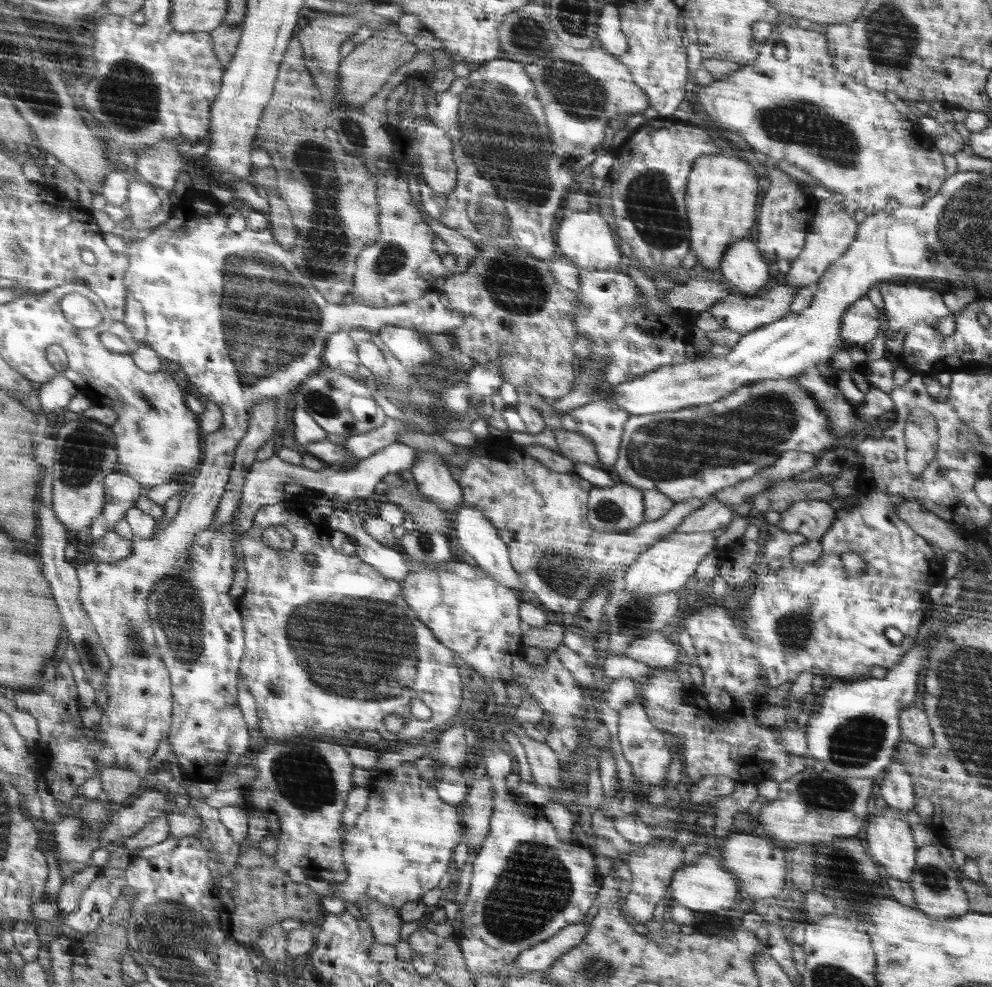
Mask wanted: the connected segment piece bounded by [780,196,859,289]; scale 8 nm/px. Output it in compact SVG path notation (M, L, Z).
M833 196L818 201L817 206L812 230L805 234L805 242L800 254L790 262L791 267L788 273L781 275L780 281L783 284L791 284L791 286L801 289L810 283L817 283L823 272L846 252L849 244L854 240L859 226L854 221L854 215L846 213L842 201Z

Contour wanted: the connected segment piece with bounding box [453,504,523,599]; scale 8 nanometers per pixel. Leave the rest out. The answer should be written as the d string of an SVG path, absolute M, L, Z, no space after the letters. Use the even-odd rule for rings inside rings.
M465 504L455 513L455 519L453 535L456 538L455 543L476 560L476 564L486 572L488 577L511 588L521 599L522 591L519 586L523 580L520 579L520 574L515 567L511 565L510 547L499 537L498 528L491 522L491 519L478 508Z

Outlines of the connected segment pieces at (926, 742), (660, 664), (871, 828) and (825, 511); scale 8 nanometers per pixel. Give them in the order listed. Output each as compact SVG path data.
M908 706L902 710L899 718L902 730L902 743L910 742L910 744L920 744L920 746L930 748L934 739L932 738L932 730L928 724L928 718L924 714L924 710L920 710L918 706Z
M652 631L630 642L623 656L640 660L657 670L675 667L680 660L680 652L683 652L680 644L672 643L666 633Z
M886 807L883 812L874 811L867 819L868 826L865 826L864 842L867 846L868 854L874 860L884 867L884 870L890 878L910 882L915 874L914 854L918 854L914 838L912 838L912 829L908 823L903 820L901 814L890 807Z
M812 500L796 502L780 515L782 520L776 526L788 532L803 534L808 541L819 541L823 534L831 528L832 523L835 521L836 513L827 501Z

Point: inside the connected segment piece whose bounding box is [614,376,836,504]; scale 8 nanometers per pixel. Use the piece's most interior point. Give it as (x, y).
(697, 452)

